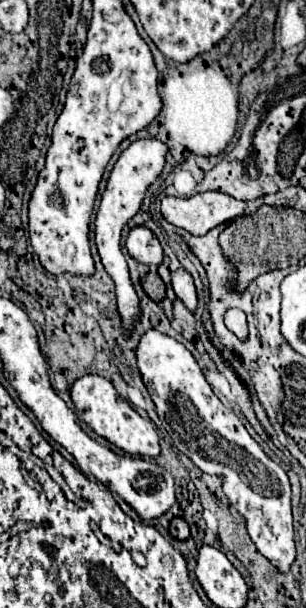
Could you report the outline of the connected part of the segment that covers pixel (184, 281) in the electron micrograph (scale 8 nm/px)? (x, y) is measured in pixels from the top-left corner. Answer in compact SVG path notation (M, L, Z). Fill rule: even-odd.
M185 269L175 271L175 275L173 275L173 289L175 289L177 299L181 299L183 305L191 313L195 313L195 309L197 309L197 291L195 291L195 285L193 285L193 277Z

